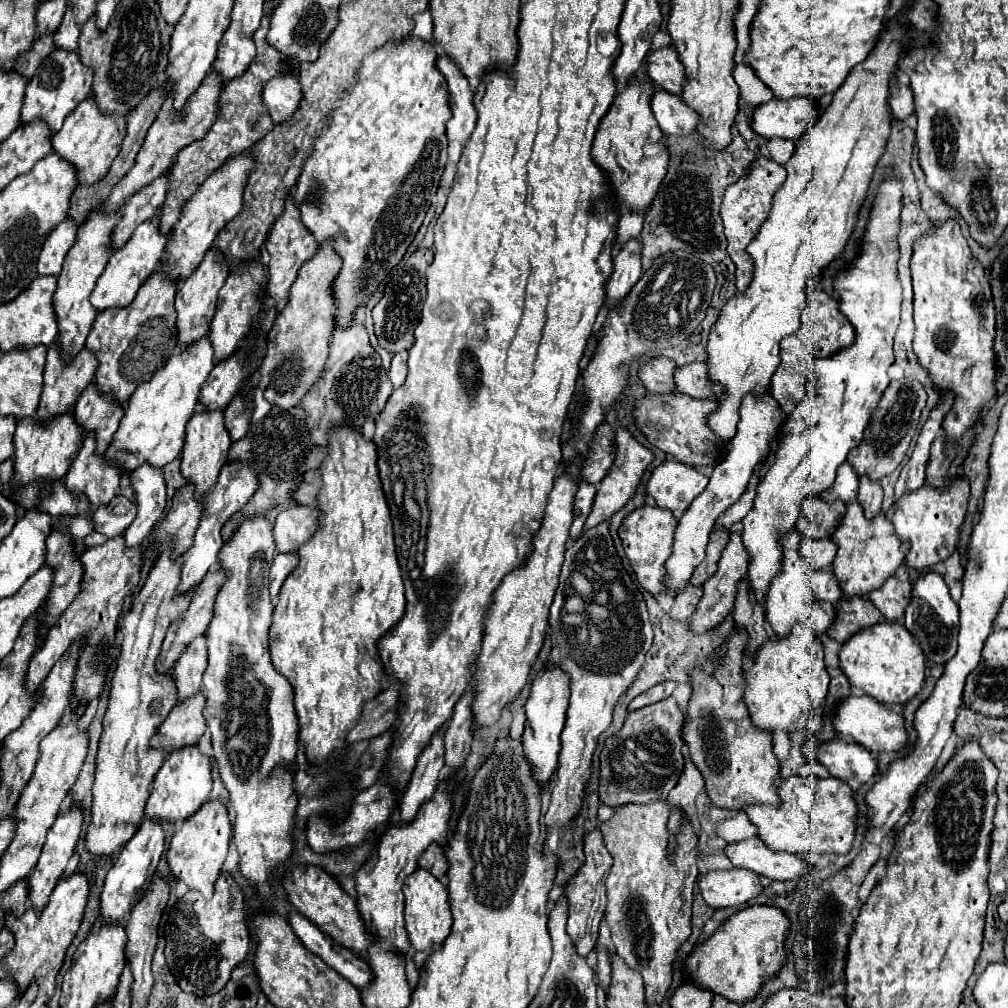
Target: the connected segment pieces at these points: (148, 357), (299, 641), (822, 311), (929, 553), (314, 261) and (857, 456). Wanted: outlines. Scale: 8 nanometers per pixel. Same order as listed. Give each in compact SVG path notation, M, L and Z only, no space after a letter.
M163 263L157 267L155 275L143 283L133 303L127 307L105 309L97 315L93 329L87 337L87 347L97 355L99 369L95 373L95 383L101 391L113 393L121 403L125 403L137 385L149 381L175 351L177 341L177 315L175 315L175 293L179 279L171 279L163 271Z
M349 427L335 429L329 435L329 455L325 457L325 461L321 465L321 475L323 475L323 487L319 491L319 509L323 513L319 519L321 527L311 537L311 541L301 545L297 551L299 567L287 577L287 583L283 583L283 587L281 587L279 603L275 605L271 633L269 633L269 649L271 649L273 667L275 667L275 671L281 671L281 675L285 675L285 679L291 683L293 693L295 693L295 713L299 719L299 745L303 747L307 761L315 763L315 765L329 763L329 759L333 759L333 763L341 763L341 751L345 749L343 735L347 735L347 731L351 731L351 727L355 727L355 719L359 719L359 707L363 707L363 703L367 703L367 699L373 699L375 693L381 691L381 679L385 675L383 673L385 669L383 669L383 661L379 659L377 639L381 639L389 631L389 627L395 627L395 623L405 615L405 585L401 579L401 567L399 567L397 553L395 553L389 507L387 507L383 487L379 481L379 473L377 473L375 443L365 441L361 431L357 431L357 429L349 429Z
M811 283L807 287L807 307L803 309L801 315L801 327L797 333L783 339L781 365L771 377L771 393L785 413L791 413L799 405L799 401L807 397L807 383L811 379L813 361L839 353L841 349L853 343L853 337L855 337L855 329L851 327L849 319L841 315L839 301L829 297L819 283Z
M955 479L951 487L945 491L931 489L929 485L925 485L919 491L909 493L903 499L899 499L893 511L893 525L895 525L897 537L909 543L909 553L905 559L909 569L923 573L925 569L931 569L935 563L955 553L957 543L959 543L959 531L967 513L967 503L969 503L967 479Z
M321 243L315 257L303 263L297 281L291 285L287 307L277 315L275 327L271 329L271 343L261 363L259 387L271 405L291 409L301 403L303 395L315 385L315 379L323 373L329 359L329 343L335 333L335 295L333 283L339 275L341 259L335 255L331 243Z
M913 379L891 381L891 385L885 389L885 393L879 401L879 407L871 415L871 423L865 431L863 441L859 443L859 447L855 447L847 455L847 461L851 463L853 471L859 477L867 475L871 481L881 481L883 477L891 475L901 465L901 461L905 459L905 453L909 449L909 443L917 431L925 401L927 401L927 395L919 381L913 381Z

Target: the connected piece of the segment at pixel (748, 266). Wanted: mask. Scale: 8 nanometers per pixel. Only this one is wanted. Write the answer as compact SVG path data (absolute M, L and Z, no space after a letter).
M761 157L761 159L757 159L757 165L751 167L743 179L739 179L739 183L729 185L725 191L723 205L721 205L721 219L723 219L725 235L729 241L727 251L737 265L737 291L745 291L747 283L751 283L751 271L753 271L755 263L751 263L751 257L747 255L747 243L751 243L751 239L755 239L755 235L759 235L759 227L767 221L773 197L775 197L777 189L785 183L785 179L787 179L785 167Z

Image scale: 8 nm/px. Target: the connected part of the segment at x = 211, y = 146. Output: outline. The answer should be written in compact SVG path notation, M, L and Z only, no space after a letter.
M269 3L265 9L265 15L261 19L261 27L255 31L255 45L257 45L255 61L247 67L247 71L241 77L237 77L235 81L229 81L221 93L219 119L211 125L211 129L207 131L207 135L203 139L191 143L191 147L185 147L177 155L177 161L171 169L171 189L167 193L165 205L159 215L161 217L161 233L165 233L165 235L171 235L171 227L179 221L179 211L183 211L183 203L187 203L187 199L191 199L191 195L195 195L195 191L199 191L199 187L205 183L205 179L211 175L211 171L217 171L223 163L227 163L227 159L253 147L259 139L263 139L263 135L267 135L267 131L271 131L271 127L275 127L271 115L267 115L267 107L263 105L265 83L279 75L299 79L299 63L287 61L283 57L283 53L279 53L275 47L269 47L269 43L267 43L269 19L271 19L273 9L275 9L275 3Z

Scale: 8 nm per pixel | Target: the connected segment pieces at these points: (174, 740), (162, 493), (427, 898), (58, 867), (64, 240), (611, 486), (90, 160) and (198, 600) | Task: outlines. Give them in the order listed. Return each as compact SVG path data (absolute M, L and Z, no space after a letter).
M203 693L193 695L191 699L183 699L183 703L173 707L169 717L153 735L151 747L163 747L167 753L171 753L173 749L197 743L207 729L203 709L205 709Z
M143 463L129 475L129 479L135 491L137 517L125 531L125 543L139 545L147 539L153 525L163 515L163 509L167 503L165 477L161 467L151 467L149 463Z
M417 869L413 875L407 877L403 885L403 893L405 893L405 927L411 945L417 951L437 949L439 943L443 943L451 933L453 915L449 907L449 891L427 869Z
M71 805L71 809L67 809L63 815L59 815L57 821L53 823L53 827L49 829L47 841L45 841L41 857L39 857L39 863L35 867L37 871L31 871L31 875L29 875L29 885L31 885L29 901L37 913L47 905L51 891L55 889L57 881L61 879L61 875L63 875L63 871L65 871L65 867L67 867L75 847L77 847L77 841L81 837L81 827L83 827L83 809L79 805Z
M65 219L51 231L39 255L39 265L37 265L39 275L59 275L63 259L75 243L75 235L77 235L77 225L71 219Z
M619 427L615 431L615 443L617 443L617 457L615 457L615 463L613 467L609 469L609 473L605 475L605 479L599 483L599 491L597 491L597 497L595 497L595 503L593 503L593 509L587 517L587 523L585 523L585 529L591 529L595 527L597 523L601 521L607 521L611 519L613 513L617 513L637 491L639 483L641 483L641 477L647 469L647 465L655 459L655 455L645 447L641 445L633 433L627 429L627 427Z
M89 95L87 99L83 99L83 103L79 103L79 107L75 107L75 111L71 111L71 115L67 115L61 131L53 135L53 151L77 167L79 185L95 183L103 179L103 175L107 175L115 155L119 155L123 131L127 131L125 117L101 111L93 95Z
M221 569L205 575L203 583L193 595L191 607L185 613L185 617L181 621L175 621L167 631L161 655L157 659L159 671L171 671L179 655L185 651L185 647L207 631L207 623L211 621L213 607L215 607L215 595L223 585L223 579L227 579L227 575L223 575Z

